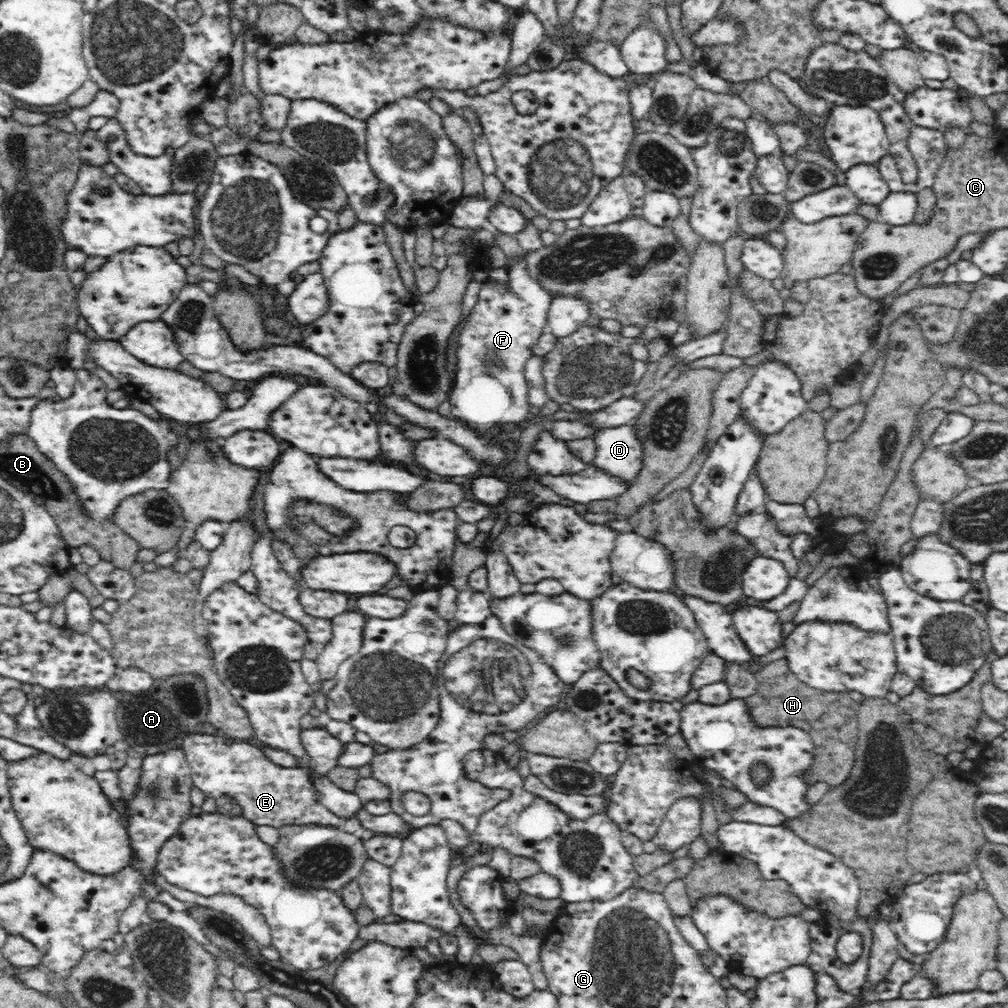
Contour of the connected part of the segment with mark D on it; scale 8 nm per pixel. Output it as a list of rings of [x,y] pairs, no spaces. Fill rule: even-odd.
[[[634,424],[598,429],[594,465],[625,481],[634,481],[643,468],[644,445]]]

